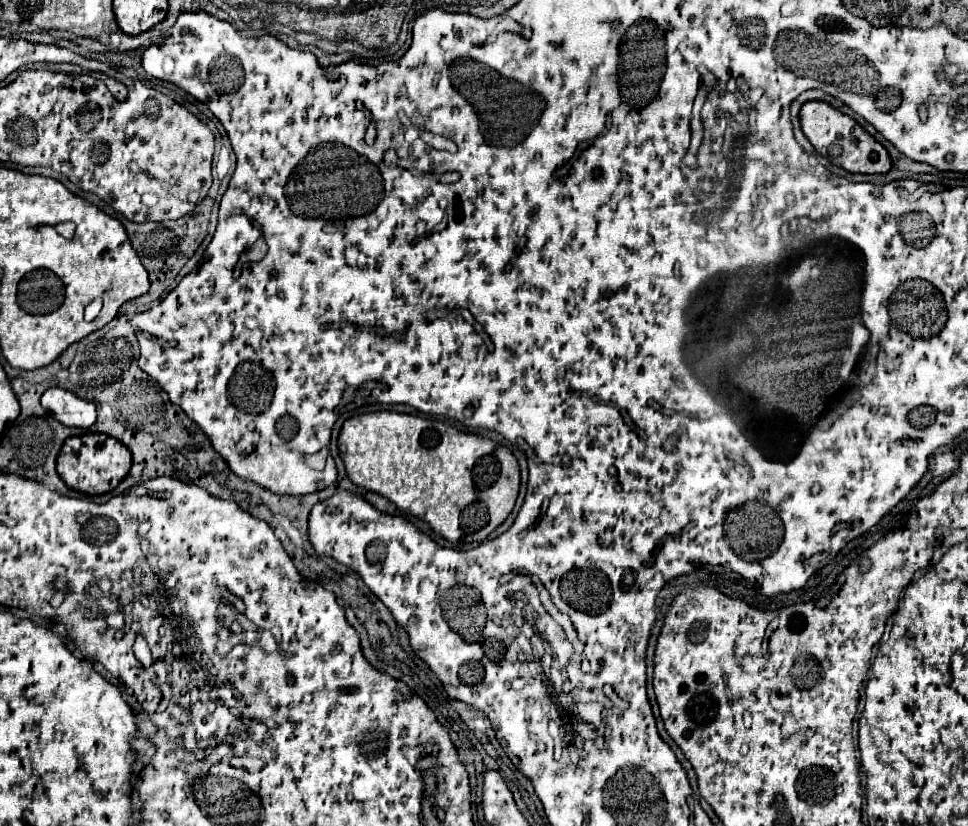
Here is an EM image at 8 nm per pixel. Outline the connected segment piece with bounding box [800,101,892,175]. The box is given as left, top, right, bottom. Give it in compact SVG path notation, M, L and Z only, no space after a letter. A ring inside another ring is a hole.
M824 101L804 103L800 111L800 123L802 123L802 131L808 137L808 141L830 163L844 167L850 173L870 173L870 175L888 173L892 169L892 159L888 151L872 135L868 135L854 119L836 111L832 105ZM830 149L838 149L838 155L830 155Z

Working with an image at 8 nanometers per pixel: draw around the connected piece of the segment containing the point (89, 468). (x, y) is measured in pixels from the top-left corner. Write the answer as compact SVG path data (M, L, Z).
M84 433L78 437L68 437L68 441L64 441L62 445L56 463L62 481L70 489L82 491L86 495L102 495L112 491L128 475L130 467L132 467L130 449L122 445L118 439L104 433Z

